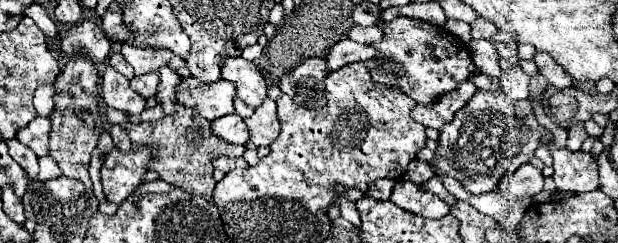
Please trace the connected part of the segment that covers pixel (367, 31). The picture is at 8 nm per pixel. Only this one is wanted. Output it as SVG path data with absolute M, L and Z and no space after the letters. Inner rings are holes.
M353 26L347 34L351 40L357 40L357 42L363 42L363 44L369 44L369 42L379 42L383 38L383 28L381 26Z

